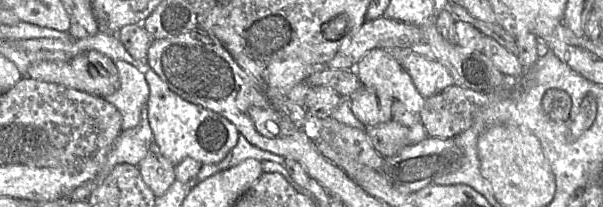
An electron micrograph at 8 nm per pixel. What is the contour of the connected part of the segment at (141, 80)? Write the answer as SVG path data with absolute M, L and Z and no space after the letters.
M122 60L114 62L119 73L120 86L105 99L121 113L124 131L139 124L141 111L149 98L149 86L144 73L137 68Z

